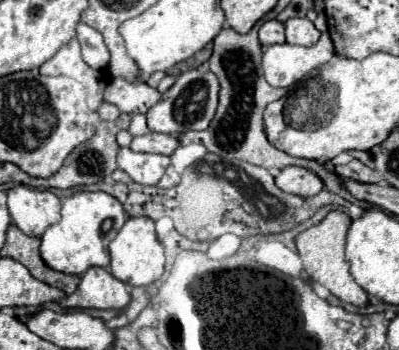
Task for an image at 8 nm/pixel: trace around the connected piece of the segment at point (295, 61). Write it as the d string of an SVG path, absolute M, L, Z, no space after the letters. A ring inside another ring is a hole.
M322 32L321 39L311 47L301 45L269 45L263 53L265 79L273 87L291 87L299 83L319 65L333 57L333 41L329 32Z

